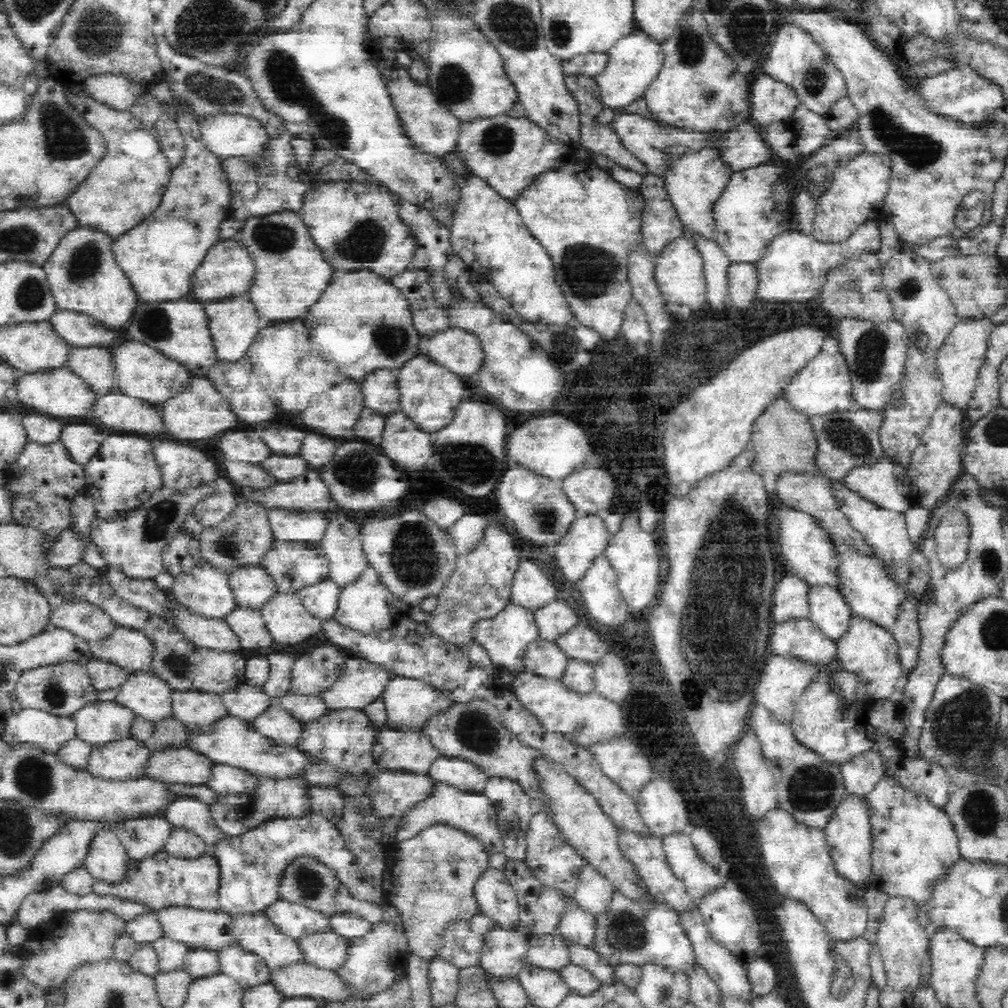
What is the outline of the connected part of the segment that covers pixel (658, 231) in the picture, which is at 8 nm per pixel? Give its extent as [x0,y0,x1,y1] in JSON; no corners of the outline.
[637,171,683,256]

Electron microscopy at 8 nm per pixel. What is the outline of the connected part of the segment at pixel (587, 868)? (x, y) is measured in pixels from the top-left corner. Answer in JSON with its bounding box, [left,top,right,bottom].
[573,861,614,916]

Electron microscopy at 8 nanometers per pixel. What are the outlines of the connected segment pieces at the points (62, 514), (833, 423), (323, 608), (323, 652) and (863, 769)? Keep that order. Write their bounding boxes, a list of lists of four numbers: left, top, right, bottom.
[[1,440,85,542],[806,408,883,484],[295,578,340,619],[289,643,346,696],[838,747,884,795]]

